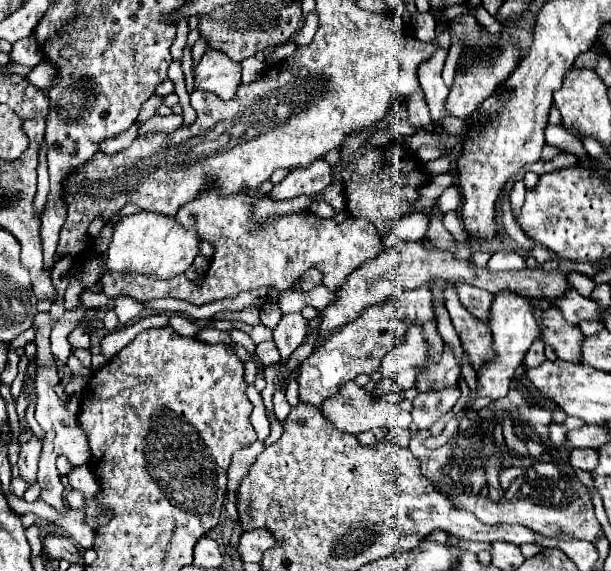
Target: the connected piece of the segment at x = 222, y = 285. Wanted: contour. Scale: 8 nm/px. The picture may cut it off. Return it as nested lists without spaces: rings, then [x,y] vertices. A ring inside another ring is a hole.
[[[218,184],[206,186],[194,200],[186,202],[176,212],[176,222],[188,230],[196,230],[202,240],[208,240],[214,246],[214,256],[206,272],[204,282],[196,288],[190,286],[184,274],[178,274],[170,280],[148,280],[144,276],[126,276],[126,274],[104,274],[100,278],[102,292],[108,298],[118,294],[134,296],[138,300],[156,300],[156,298],[180,298],[190,304],[206,304],[222,298],[236,298],[244,290],[274,286],[276,290],[288,290],[308,268],[322,270],[323,285],[334,292],[342,278],[346,278],[354,268],[362,266],[366,260],[382,252],[382,238],[376,226],[366,218],[346,218],[342,224],[336,224],[332,218],[320,218],[310,210],[296,212],[284,218],[276,218],[256,232],[248,232],[252,212],[252,198],[246,194],[228,194],[222,196]]]

